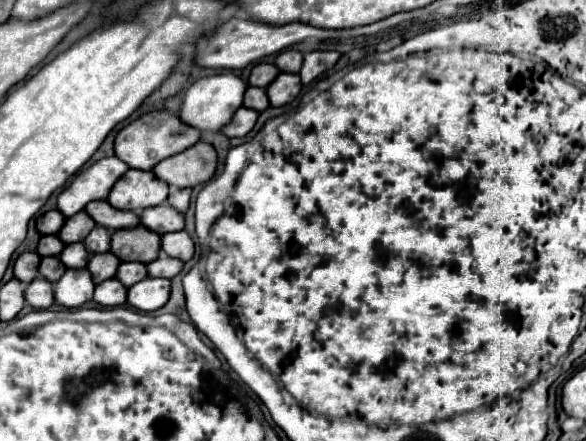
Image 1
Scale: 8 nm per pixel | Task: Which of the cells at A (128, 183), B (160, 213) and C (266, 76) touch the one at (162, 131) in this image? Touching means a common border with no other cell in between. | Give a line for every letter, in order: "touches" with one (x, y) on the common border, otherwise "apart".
A: touches (140, 169)
B: apart
C: apart

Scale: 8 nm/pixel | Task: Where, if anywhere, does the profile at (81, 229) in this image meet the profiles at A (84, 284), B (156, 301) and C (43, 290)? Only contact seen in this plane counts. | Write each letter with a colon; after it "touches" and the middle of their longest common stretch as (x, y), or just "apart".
A: apart
B: apart
C: apart

